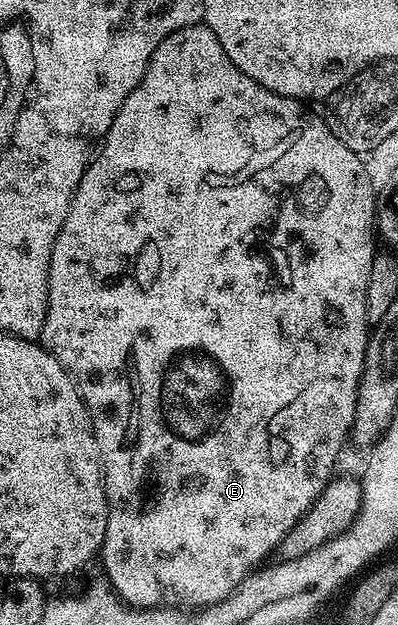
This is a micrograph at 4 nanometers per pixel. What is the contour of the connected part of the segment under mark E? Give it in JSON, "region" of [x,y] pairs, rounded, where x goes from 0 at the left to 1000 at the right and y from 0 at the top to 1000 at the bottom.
{"region":[[[503,35],[503,37],[485,37],[485,38],[482,38],[482,40],[472,40],[472,42],[470,42],[470,43],[465,43],[465,46],[460,46],[460,48],[457,48],[457,50],[445,50],[445,51],[442,51],[442,53],[422,53],[422,59],[412,59],[412,66],[402,66],[402,72],[399,72],[399,74],[397,74],[397,77],[394,77],[394,78],[392,78],[392,85],[382,85],[382,91],[379,91],[379,93],[377,93],[377,102],[374,102],[374,104],[372,104],[372,110],[369,110],[369,112],[367,112],[367,115],[364,115],[364,117],[362,117],[362,123],[359,123],[359,125],[357,125],[357,128],[354,128],[354,130],[352,130],[352,136],[342,136],[342,142],[332,142],[332,149],[322,149],[322,155],[319,155],[319,157],[317,157],[317,162],[314,162],[314,165],[312,165],[312,168],[309,168],[309,170],[307,170],[307,173],[304,173],[304,174],[302,174],[302,176],[296,176],[296,179],[294,179],[294,181],[291,181],[291,187],[289,187],[289,189],[286,189],[286,192],[284,192],[284,194],[281,194],[281,200],[279,200],[279,202],[276,202],[276,205],[274,205],[274,206],[271,206],[271,213],[269,213],[269,214],[266,214],[266,216],[264,216],[264,218],[261,218],[261,221],[259,221],[259,222],[256,222],[256,224],[254,224],[254,229],[251,229],[251,234],[249,234],[249,235],[246,235],[246,237],[244,237],[244,242],[241,242],[241,246],[239,246],[239,248],[236,248],[236,250],[234,250],[234,253],[229,253],[229,256],[226,256],[226,262],[221,262],[221,264],[219,264],[219,267],[216,267],[216,275],[214,275],[214,277],[211,277],[211,283],[201,283],[201,296],[198,296],[198,298],[196,298],[196,301],[193,301],[193,302],[191,302],[191,309],[188,309],[188,310],[186,310],[186,314],[183,314],[183,315],[181,315],[181,328],[178,328],[178,330],[176,330],[176,346],[171,346],[171,347],[168,347],[168,350],[166,350],[166,352],[163,352],[163,354],[161,354],[161,360],[158,360],[158,362],[156,362],[156,365],[153,365],[153,366],[151,366],[151,373],[148,373],[148,374],[146,374],[146,378],[143,378],[143,379],[141,379],[141,386],[138,386],[138,387],[136,387],[136,397],[133,397],[133,398],[131,398],[131,411],[128,411],[128,413],[126,413],[126,461],[123,461],[123,462],[121,462],[121,482],[123,482],[123,483],[126,483],[126,488],[123,488],[123,491],[118,491],[118,493],[116,493],[116,522],[113,522],[113,525],[111,525],[111,534],[108,534],[108,536],[106,536],[106,538],[103,538],[103,542],[101,542],[101,547],[103,547],[103,550],[106,550],[106,554],[108,554],[108,555],[113,555],[113,557],[116,557],[116,560],[121,560],[121,562],[128,562],[128,565],[131,565],[131,566],[133,566],[133,568],[136,568],[136,570],[138,570],[138,571],[141,571],[141,573],[146,573],[146,576],[148,576],[148,578],[151,578],[151,584],[161,584],[161,586],[163,586],[163,587],[166,587],[166,592],[168,592],[168,594],[173,594],[173,597],[176,597],[176,603],[178,603],[178,606],[183,606],[183,608],[186,608],[186,611],[188,611],[188,614],[191,614],[191,618],[193,618],[193,622],[196,622],[196,629],[198,629],[198,632],[204,632],[204,635],[206,635],[206,640],[211,640],[211,643],[214,643],[214,645],[216,645],[216,651],[219,651],[219,653],[221,653],[221,656],[224,656],[224,658],[226,658],[226,672],[229,672],[229,674],[231,674],[231,675],[234,675],[234,677],[236,677],[236,698],[239,698],[239,699],[241,699],[241,712],[244,712],[244,714],[246,714],[246,726],[249,726],[249,728],[254,728],[254,730],[256,730],[256,774],[259,774],[259,776],[261,776],[261,782],[264,782],[264,784],[266,784],[266,798],[269,798],[269,800],[271,800],[271,814],[274,814],[274,816],[276,816],[276,819],[274,819],[274,821],[271,821],[271,840],[269,840],[269,842],[266,842],[266,851],[264,851],[264,853],[261,853],[261,866],[259,866],[259,867],[256,867],[256,878],[254,878],[254,883],[251,883],[251,896],[254,896],[254,894],[256,894],[256,907],[259,907],[259,910],[261,910],[261,912],[266,912],[266,920],[269,920],[269,922],[266,922],[266,920],[264,920],[264,925],[266,925],[266,926],[269,926],[269,928],[271,928],[271,931],[274,931],[274,934],[276,934],[276,938],[279,938],[279,939],[284,939],[284,941],[286,941],[286,944],[289,944],[289,947],[291,947],[291,950],[294,950],[294,954],[296,954],[296,957],[299,957],[299,960],[304,960],[304,963],[307,963],[307,965],[312,965],[312,966],[317,966],[317,968],[324,968],[324,970],[327,970],[327,971],[329,971],[329,973],[337,973],[337,974],[387,974],[387,973],[394,973],[394,971],[397,971],[397,970],[399,970],[399,968],[407,968],[407,966],[417,966],[417,968],[435,968],[435,970],[437,970],[437,971],[440,971],[440,973],[447,973],[447,974],[510,974],[510,973],[515,973],[515,971],[530,971],[530,970],[533,970],[533,968],[535,968],[535,965],[550,965],[550,963],[553,963],[553,960],[558,960],[558,958],[570,958],[570,957],[573,957],[573,955],[575,955],[575,954],[578,954],[578,950],[580,950],[580,949],[583,949],[583,947],[588,947],[588,946],[590,946],[590,942],[595,942],[595,941],[598,941],[598,939],[601,939],[601,938],[603,938],[603,936],[606,936],[606,934],[608,934],[608,933],[611,933],[611,930],[616,930],[616,928],[618,928],[618,922],[621,922],[621,920],[626,920],[626,918],[628,918],[628,915],[631,915],[631,914],[636,914],[636,912],[641,912],[641,909],[646,909],[646,907],[648,907],[648,906],[651,906],[651,902],[656,902],[656,901],[658,901],[658,899],[661,899],[661,898],[668,898],[668,896],[658,896],[658,898],[656,898],[656,894],[668,894],[668,893],[673,893],[673,891],[676,891],[676,888],[678,888],[678,886],[681,886],[681,890],[686,890],[686,888],[688,888],[688,886],[691,886],[691,883],[696,883],[696,878],[698,878],[698,874],[701,874],[701,872],[704,872],[704,869],[706,869],[706,862],[709,862],[709,861],[714,861],[714,859],[716,859],[716,856],[719,856],[719,854],[724,854],[724,851],[726,851],[726,850],[729,850],[729,848],[734,848],[734,846],[736,846],[736,843],[741,843],[741,842],[744,842],[744,840],[746,840],[746,837],[749,837],[749,835],[751,835],[751,834],[756,834],[756,830],[759,830],[759,827],[761,827],[761,824],[764,824],[764,822],[766,822],[766,821],[769,821],[769,819],[771,819],[771,818],[776,818],[776,814],[779,814],[779,811],[781,811],[781,810],[784,810],[784,808],[786,808],[786,805],[789,805],[789,803],[791,803],[791,802],[796,802],[796,795],[799,795],[799,792],[802,792],[802,790],[807,790],[807,787],[809,787],[809,786],[812,786],[812,782],[817,782],[817,779],[819,779],[819,774],[822,774],[822,773],[824,773],[824,771],[827,771],[827,770],[829,770],[829,768],[832,768],[832,765],[834,765],[834,762],[837,762],[837,760],[839,760],[839,758],[842,758],[842,754],[844,754],[844,750],[839,750],[839,746],[844,746],[844,744],[847,744],[847,741],[849,741],[849,726],[854,726],[854,725],[857,725],[857,722],[859,722],[859,714],[864,714],[864,712],[867,712],[867,709],[869,709],[869,701],[874,701],[874,699],[877,699],[877,696],[879,696],[879,690],[882,690],[882,691],[884,691],[884,685],[887,685],[887,683],[889,683],[889,662],[892,662],[892,661],[894,661],[894,648],[897,648],[897,646],[899,646],[899,618],[902,618],[902,616],[905,616],[905,610],[907,610],[907,608],[910,608],[910,592],[912,592],[912,590],[915,590],[915,584],[917,584],[917,582],[920,582],[920,550],[922,550],[922,547],[925,547],[925,518],[922,518],[922,514],[920,514],[920,470],[922,470],[922,469],[925,469],[925,437],[927,437],[927,435],[930,435],[930,427],[927,427],[927,421],[932,421],[932,419],[935,419],[935,416],[940,416],[940,410],[942,410],[942,406],[945,406],[945,397],[940,397],[940,389],[942,389],[942,390],[945,390],[945,376],[942,376],[942,371],[940,371],[940,368],[942,368],[942,362],[940,362],[940,334],[942,334],[942,330],[945,330],[945,293],[937,293],[937,290],[935,290],[935,288],[930,288],[930,280],[927,280],[927,277],[925,277],[925,275],[920,275],[920,267],[917,267],[917,264],[915,264],[915,262],[910,262],[910,254],[912,254],[912,250],[910,250],[910,248],[907,248],[907,246],[902,246],[902,243],[897,243],[897,242],[887,242],[887,240],[884,240],[884,238],[874,238],[874,232],[864,232],[864,226],[854,226],[854,219],[844,219],[844,213],[834,213],[834,206],[824,206],[824,200],[822,200],[822,198],[819,198],[819,194],[817,194],[817,189],[812,189],[812,186],[809,186],[809,184],[807,184],[807,182],[802,182],[802,179],[799,179],[799,184],[796,184],[796,181],[794,181],[794,179],[789,179],[789,178],[771,178],[771,174],[769,174],[769,173],[766,173],[766,171],[771,171],[771,170],[769,170],[769,168],[766,168],[766,166],[764,166],[764,165],[761,165],[761,163],[754,163],[754,162],[751,162],[751,160],[746,160],[746,158],[726,158],[726,157],[724,157],[724,155],[714,155],[714,154],[711,154],[711,152],[696,152],[696,150],[693,150],[693,149],[683,149],[683,147],[681,147],[681,146],[676,146],[676,144],[673,144],[673,142],[663,142],[663,136],[653,136],[653,134],[651,134],[651,133],[646,133],[646,131],[643,131],[643,130],[633,130],[633,128],[631,128],[631,125],[628,125],[628,123],[623,123],[623,122],[621,122],[621,120],[616,120],[616,117],[613,117],[613,115],[611,115],[611,114],[606,114],[606,110],[603,110],[603,109],[598,109],[598,104],[595,104],[595,101],[583,101],[583,99],[578,99],[578,88],[575,88],[575,86],[573,86],[573,85],[563,85],[563,72],[560,72],[560,70],[558,70],[558,64],[553,64],[553,62],[548,62],[548,61],[545,61],[545,59],[543,59],[543,53],[533,53],[533,46],[530,46],[530,45],[528,45],[528,43],[523,43],[523,42],[518,42],[518,38],[515,38],[515,35]]]}

